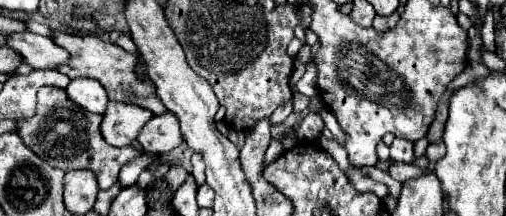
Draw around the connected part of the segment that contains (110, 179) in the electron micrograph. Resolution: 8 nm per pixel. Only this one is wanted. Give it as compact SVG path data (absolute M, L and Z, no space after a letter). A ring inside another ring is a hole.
M43 86L37 92L37 110L33 118L17 120L17 134L23 144L31 148L41 160L49 162L49 166L59 168L63 172L69 170L91 170L97 176L99 190L107 190L117 182L117 174L121 166L129 160L137 158L139 152L131 146L115 148L109 146L101 136L101 114L91 114L77 106L65 90L55 86Z

